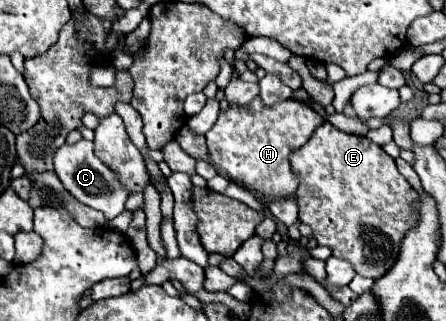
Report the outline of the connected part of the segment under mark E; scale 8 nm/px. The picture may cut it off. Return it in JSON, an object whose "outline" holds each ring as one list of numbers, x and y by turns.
{"outline":[[327,121,301,149,291,153,289,161,299,179,295,191,299,221,313,229,317,243,329,247,335,257,351,261,363,277,385,275,409,229,409,203,417,195,397,171,395,161,371,139,343,133]]}

